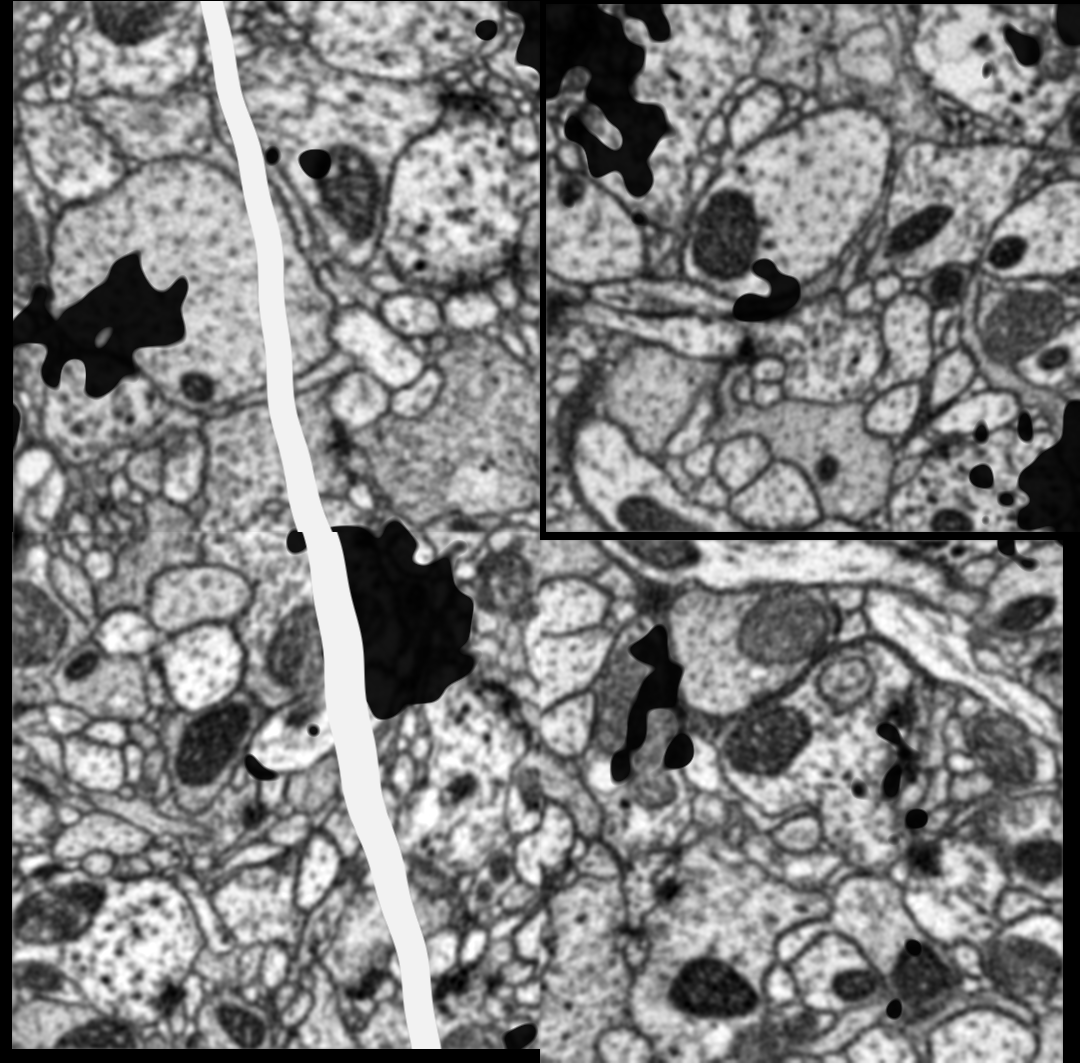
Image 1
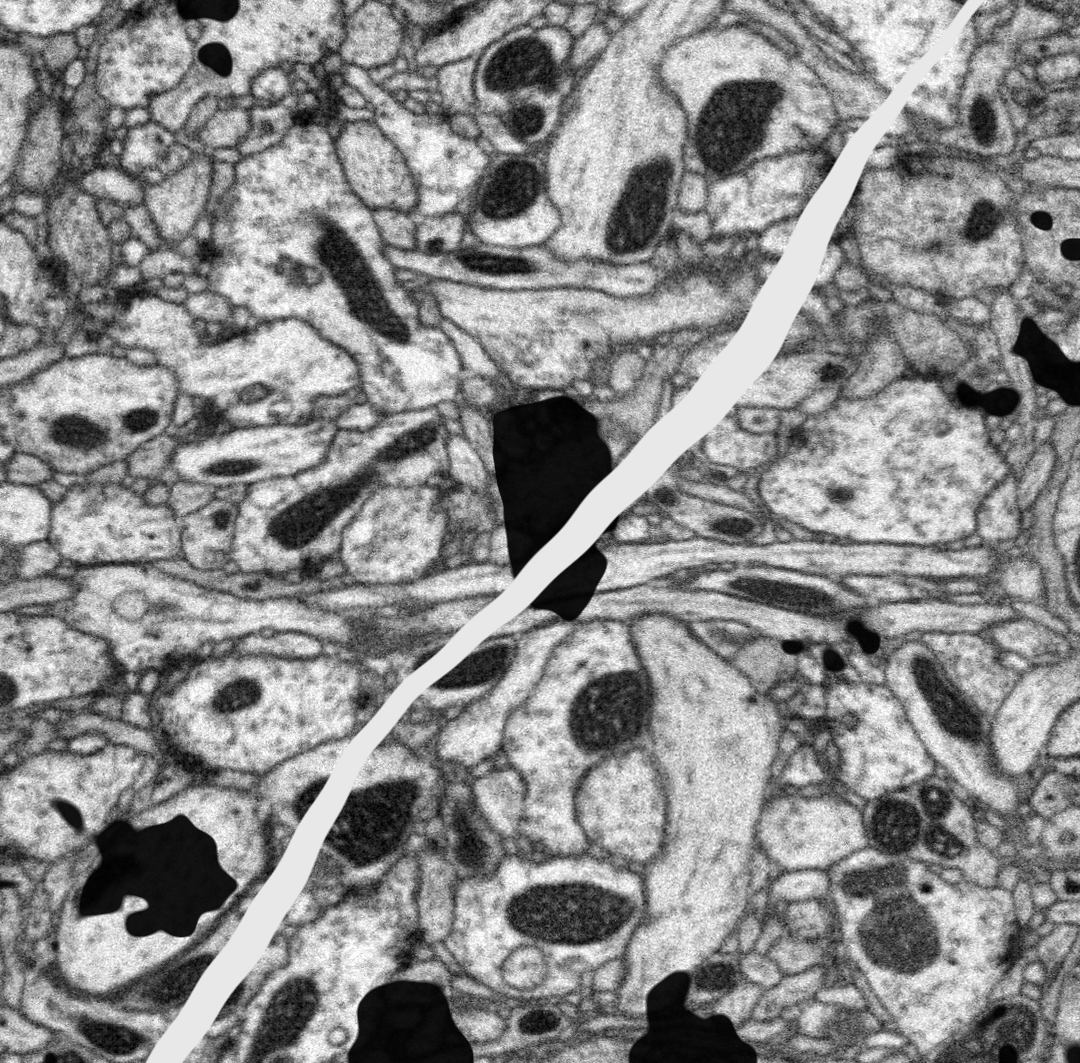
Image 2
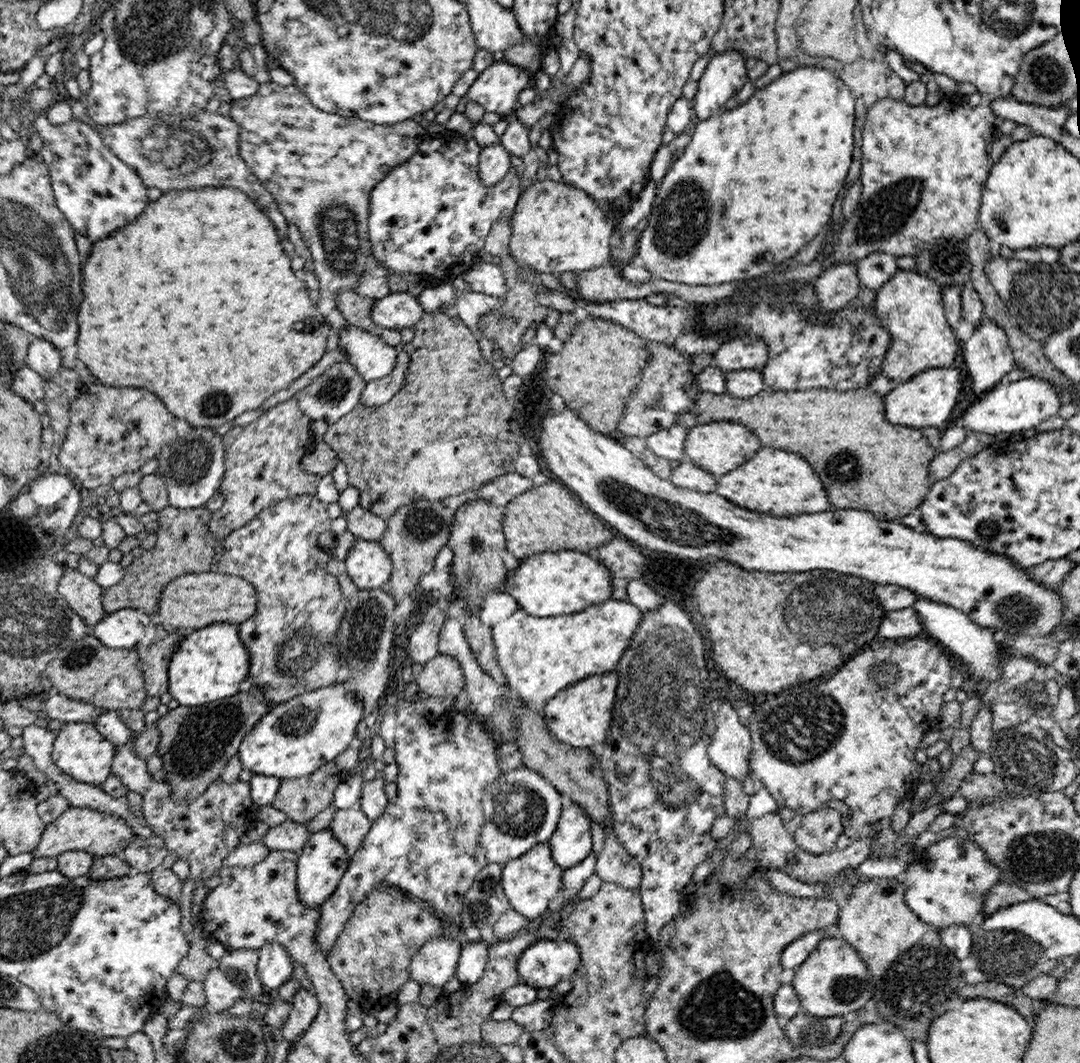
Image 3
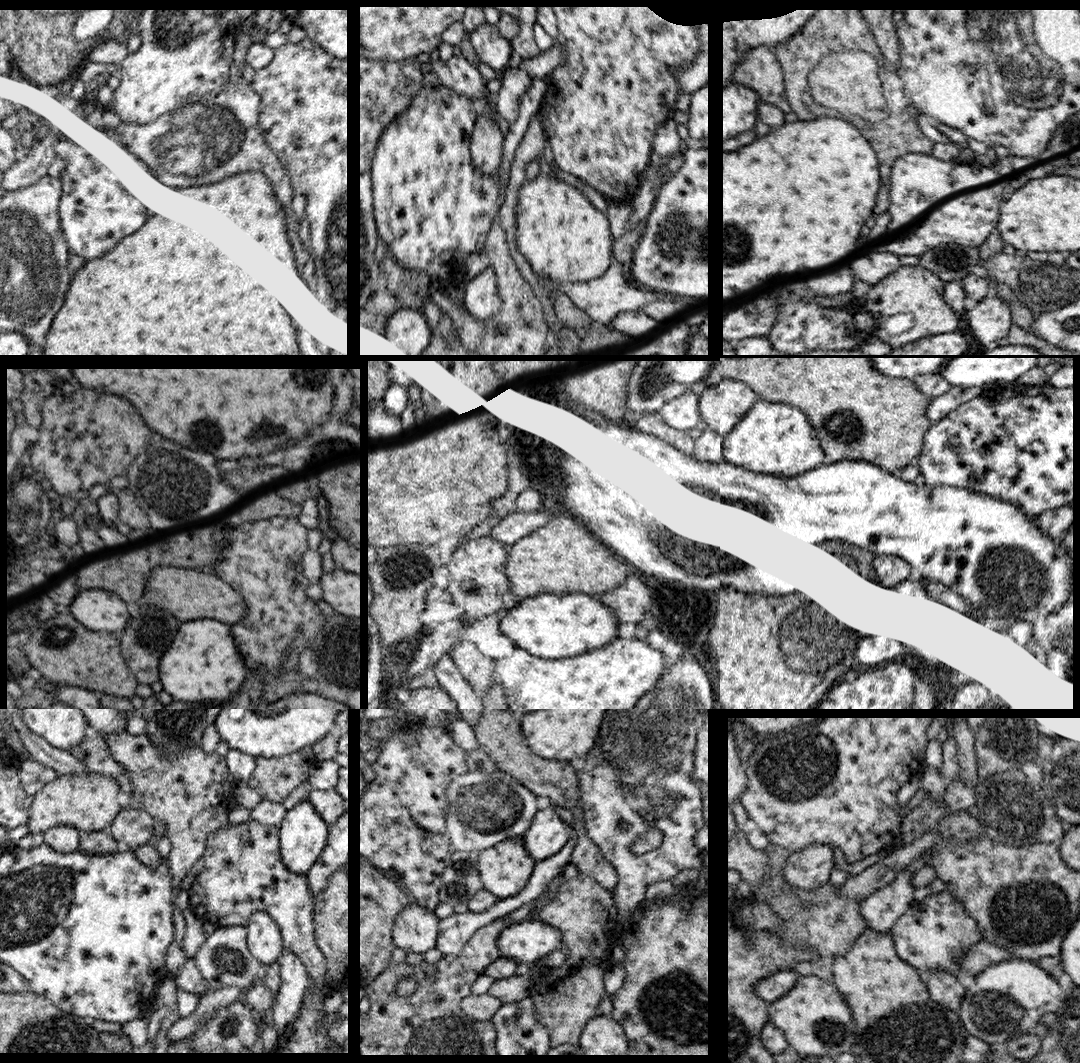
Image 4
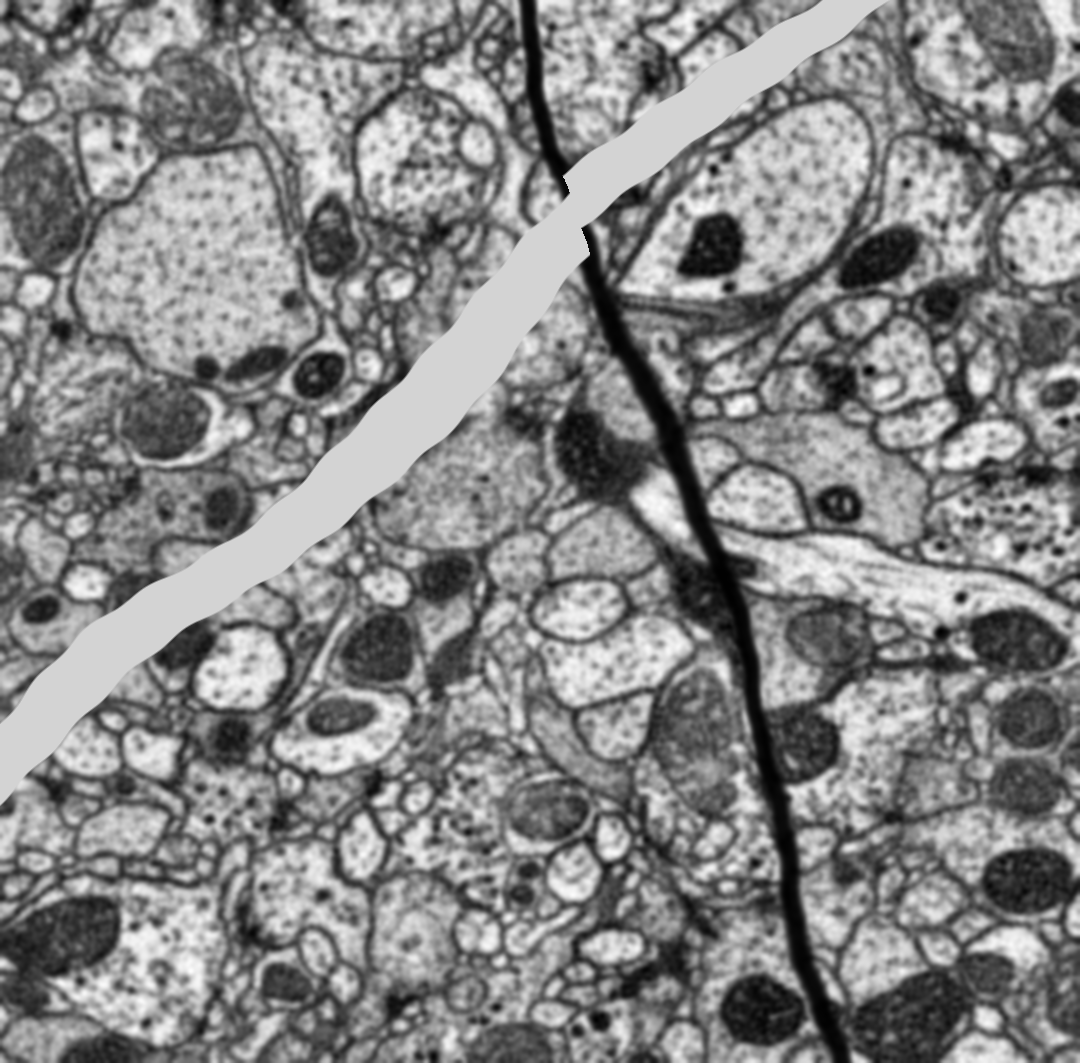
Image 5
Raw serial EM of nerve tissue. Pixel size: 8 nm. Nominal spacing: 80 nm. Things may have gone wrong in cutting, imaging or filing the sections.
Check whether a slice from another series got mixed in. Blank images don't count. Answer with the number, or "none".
2

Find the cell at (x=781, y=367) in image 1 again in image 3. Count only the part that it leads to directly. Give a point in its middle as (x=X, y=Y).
(x=743, y=354)

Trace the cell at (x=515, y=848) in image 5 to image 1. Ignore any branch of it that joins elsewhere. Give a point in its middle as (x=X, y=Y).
(x=539, y=790)

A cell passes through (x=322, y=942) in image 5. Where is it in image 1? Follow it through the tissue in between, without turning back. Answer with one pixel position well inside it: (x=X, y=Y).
(x=275, y=969)

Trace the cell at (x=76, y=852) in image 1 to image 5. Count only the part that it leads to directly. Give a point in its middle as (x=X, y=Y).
(x=133, y=831)

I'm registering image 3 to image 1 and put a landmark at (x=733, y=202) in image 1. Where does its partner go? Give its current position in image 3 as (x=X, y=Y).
(x=692, y=184)

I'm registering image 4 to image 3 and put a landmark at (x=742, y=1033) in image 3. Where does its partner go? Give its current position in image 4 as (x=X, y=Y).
(x=703, y=1036)

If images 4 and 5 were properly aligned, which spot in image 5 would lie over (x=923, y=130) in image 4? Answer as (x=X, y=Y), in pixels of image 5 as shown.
(x=913, y=108)

